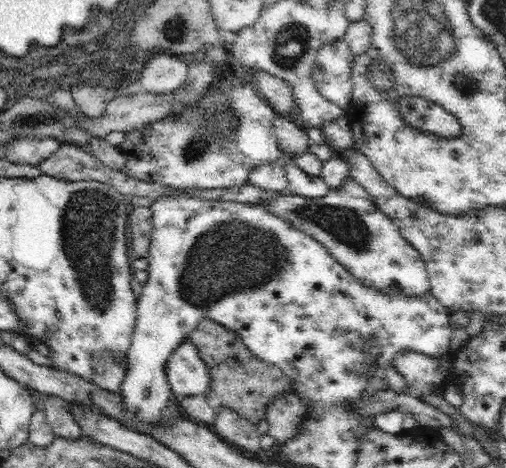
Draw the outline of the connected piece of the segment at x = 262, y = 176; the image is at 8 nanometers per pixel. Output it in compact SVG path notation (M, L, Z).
M278 144L280 156L274 162L257 166L251 169L248 175L248 183L255 185L261 189L273 190L284 193L290 188L289 178L287 178L287 170L285 167L289 165L289 161L293 160L293 154L287 152L281 144Z

